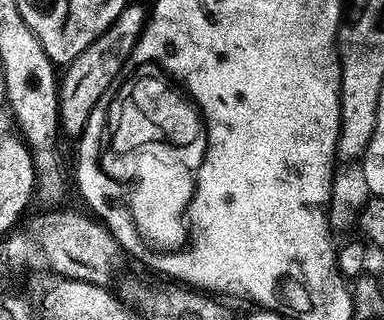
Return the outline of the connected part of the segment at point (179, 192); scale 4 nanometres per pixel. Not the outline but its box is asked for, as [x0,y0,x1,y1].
[107,139,190,253]

